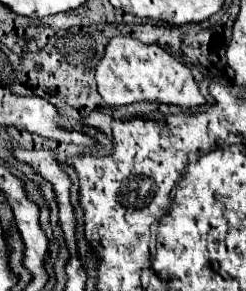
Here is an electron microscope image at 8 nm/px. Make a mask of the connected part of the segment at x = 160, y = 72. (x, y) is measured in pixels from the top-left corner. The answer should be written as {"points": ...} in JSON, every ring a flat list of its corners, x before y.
{"points":[[113,37,105,49,103,59,97,65,97,87,99,95,107,105,129,105,137,101,163,101,169,105,179,105,181,109,193,109,205,105,205,97,199,93,199,87,191,75,191,71,173,55,163,51,157,45,145,45,133,37]]}

